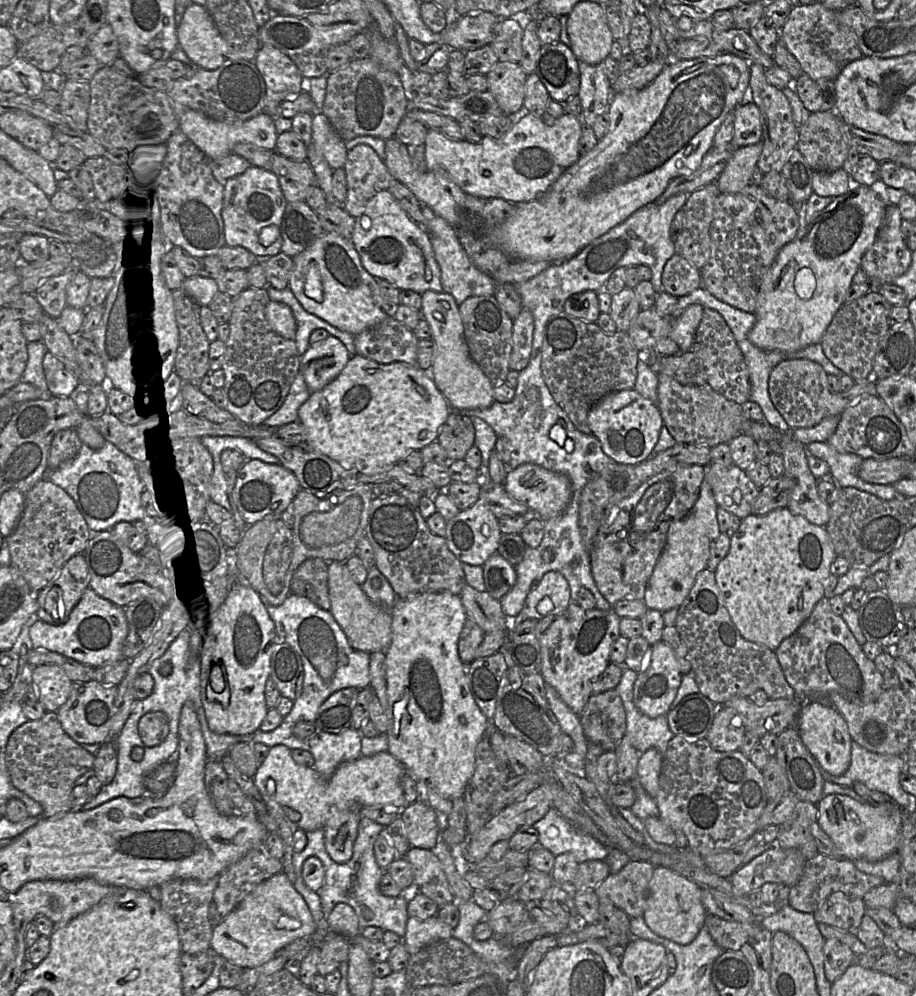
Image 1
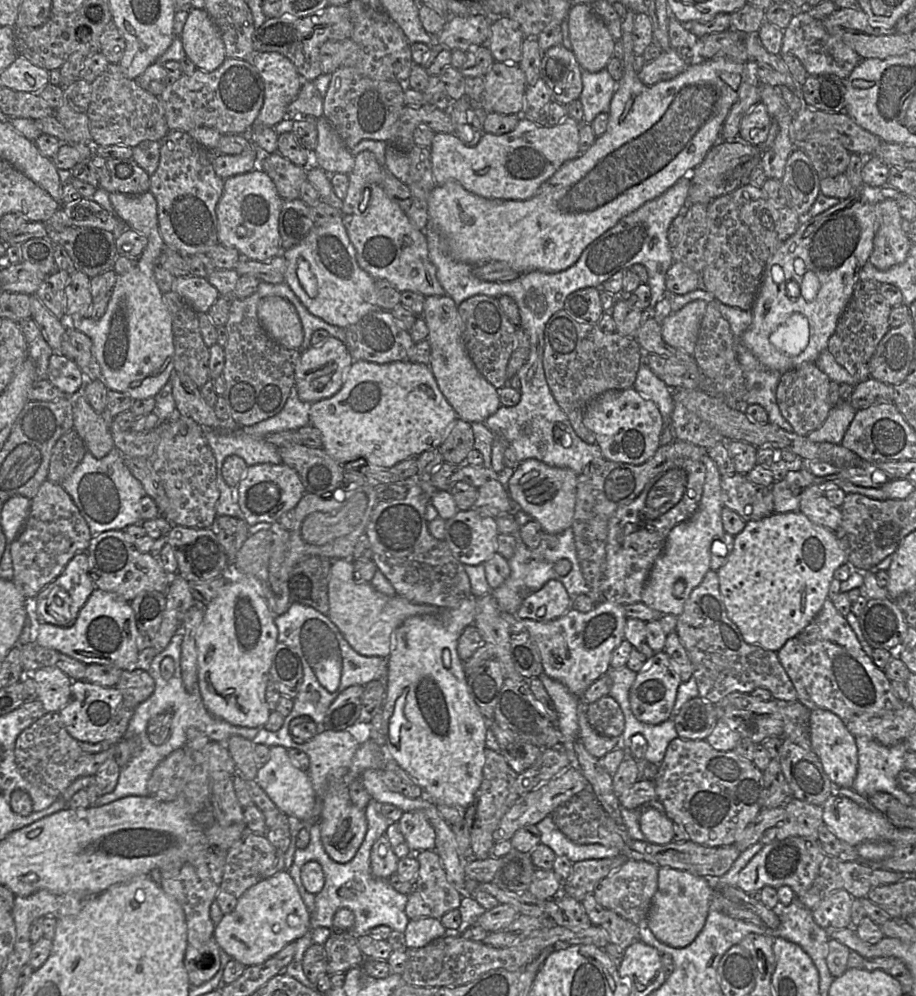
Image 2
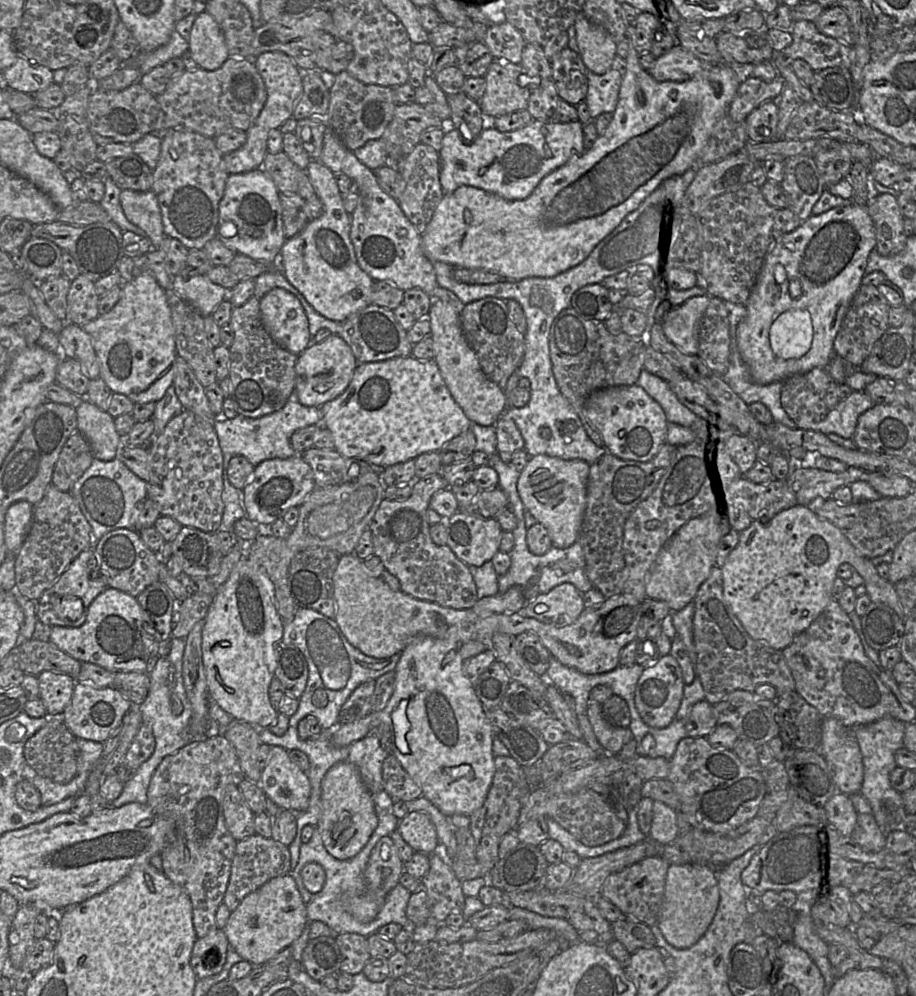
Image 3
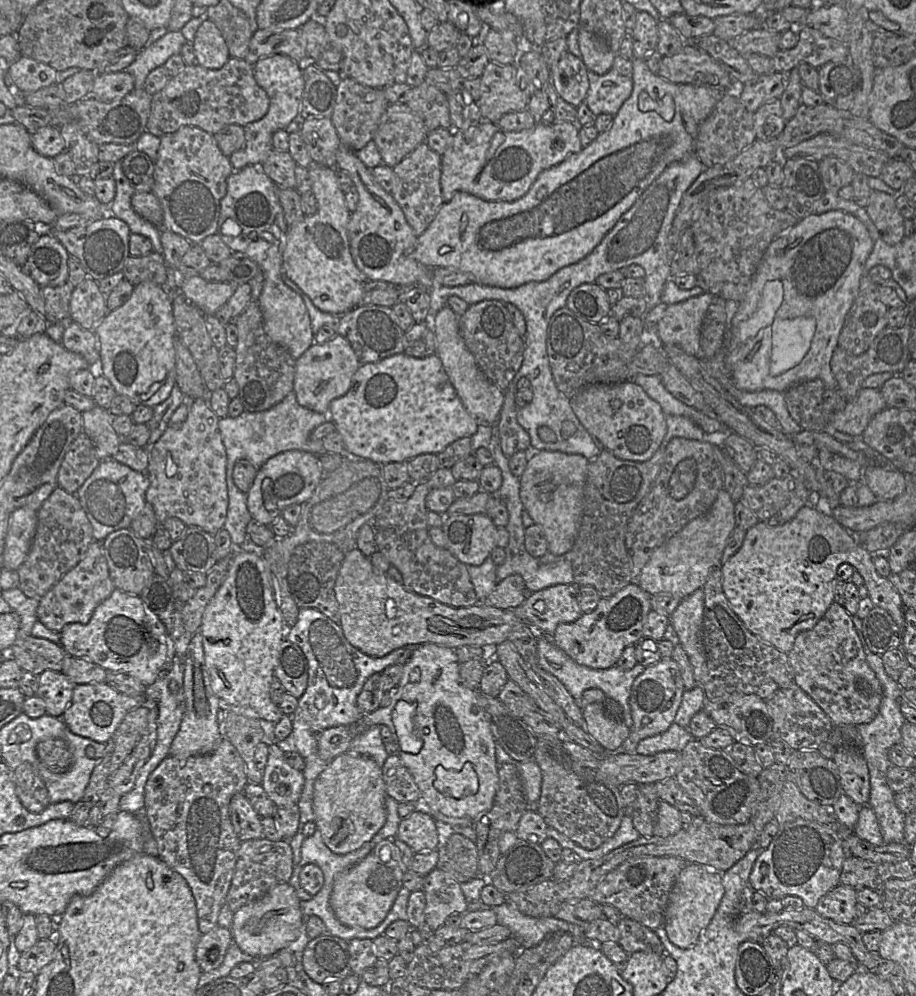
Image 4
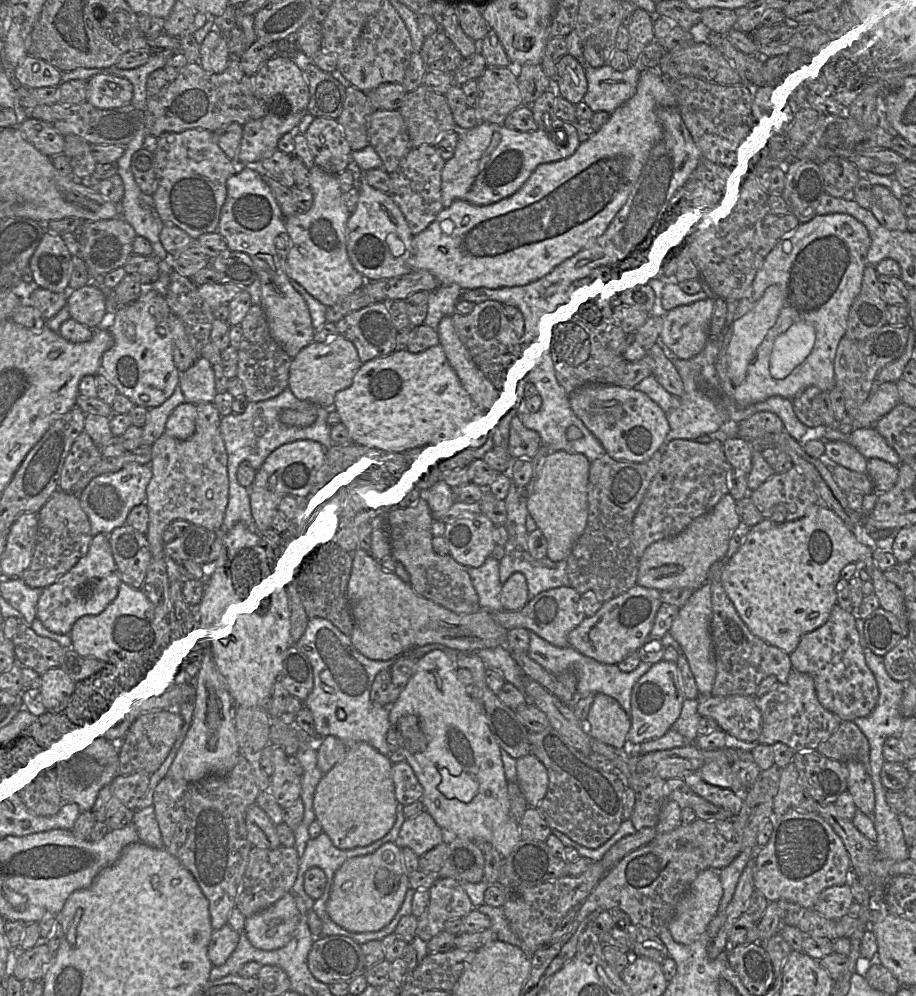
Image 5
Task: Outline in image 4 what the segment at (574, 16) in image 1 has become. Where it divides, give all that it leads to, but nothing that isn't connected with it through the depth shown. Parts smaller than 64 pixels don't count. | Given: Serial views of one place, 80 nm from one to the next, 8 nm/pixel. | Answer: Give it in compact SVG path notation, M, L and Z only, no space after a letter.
M579 28L578 44L581 59L589 71L604 75L612 69L615 53L607 43L596 34Z

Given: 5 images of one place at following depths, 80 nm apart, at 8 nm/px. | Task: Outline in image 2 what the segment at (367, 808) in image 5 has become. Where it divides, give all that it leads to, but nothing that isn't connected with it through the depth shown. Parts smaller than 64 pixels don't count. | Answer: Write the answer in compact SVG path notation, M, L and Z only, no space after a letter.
M348 774L330 782L324 796L319 825L321 841L329 857L342 864L352 860L365 838L368 824L365 810L358 808L351 801Z

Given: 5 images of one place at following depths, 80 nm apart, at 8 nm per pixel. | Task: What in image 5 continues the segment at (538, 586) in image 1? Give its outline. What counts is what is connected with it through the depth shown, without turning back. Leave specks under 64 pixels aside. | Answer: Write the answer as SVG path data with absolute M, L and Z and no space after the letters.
M571 586L549 589L536 595L517 611L488 611L493 620L507 630L522 627L535 632L554 646L569 647L568 635L587 616L584 613L581 594Z

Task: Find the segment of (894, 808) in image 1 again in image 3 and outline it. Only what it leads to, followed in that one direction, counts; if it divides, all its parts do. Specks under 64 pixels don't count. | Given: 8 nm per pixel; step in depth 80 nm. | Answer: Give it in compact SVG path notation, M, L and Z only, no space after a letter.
M837 792L824 805L828 824L842 835L851 836L856 826L858 813L849 795Z

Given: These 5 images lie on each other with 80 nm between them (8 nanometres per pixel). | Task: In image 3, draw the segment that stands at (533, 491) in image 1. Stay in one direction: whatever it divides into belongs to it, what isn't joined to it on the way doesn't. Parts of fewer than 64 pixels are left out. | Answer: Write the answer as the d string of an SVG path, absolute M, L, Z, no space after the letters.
M545 454L530 456L517 480L525 510L548 532L553 547L564 549L576 542L586 507L589 465L581 459L565 460Z

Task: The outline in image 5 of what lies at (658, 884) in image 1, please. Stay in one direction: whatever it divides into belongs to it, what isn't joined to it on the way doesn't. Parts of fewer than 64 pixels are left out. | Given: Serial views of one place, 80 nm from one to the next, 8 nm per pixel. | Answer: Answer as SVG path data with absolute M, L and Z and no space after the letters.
M707 868L696 879L677 904L668 930L680 944L694 942L717 915L723 896L720 870Z

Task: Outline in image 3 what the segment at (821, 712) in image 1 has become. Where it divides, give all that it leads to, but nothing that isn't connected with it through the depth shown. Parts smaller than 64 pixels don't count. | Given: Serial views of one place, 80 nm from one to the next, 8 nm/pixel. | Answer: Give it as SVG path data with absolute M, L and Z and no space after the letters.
M824 717L820 745L824 759L839 792L859 793L863 783L864 767L860 747L853 729L834 717Z

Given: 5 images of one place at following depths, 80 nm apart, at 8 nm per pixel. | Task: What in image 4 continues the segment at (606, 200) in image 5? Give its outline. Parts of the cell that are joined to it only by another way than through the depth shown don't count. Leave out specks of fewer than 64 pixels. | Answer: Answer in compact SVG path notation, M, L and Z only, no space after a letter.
M633 58L632 66L632 93L624 101L617 114L613 116L612 123L607 130L599 133L596 139L579 152L569 155L561 163L542 171L528 192L517 200L486 201L467 192L456 192L450 201L442 204L428 228L417 237L416 249L412 252L412 258L431 269L448 267L468 273L474 277L473 283L499 288L515 288L532 281L545 281L561 268L578 262L592 252L620 217L632 207L643 191L669 164L681 161L695 153L695 140L699 125L710 115L717 102L726 94L726 89L719 85L672 83L657 74L653 74L645 64L644 59Z

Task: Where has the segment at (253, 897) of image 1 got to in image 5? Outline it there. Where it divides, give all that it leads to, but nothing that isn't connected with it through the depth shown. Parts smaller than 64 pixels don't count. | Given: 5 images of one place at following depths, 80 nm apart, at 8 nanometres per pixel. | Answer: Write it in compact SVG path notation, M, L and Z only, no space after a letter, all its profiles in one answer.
M288 892L268 908L246 918L244 932L255 948L277 950L292 939L299 920L294 895Z

